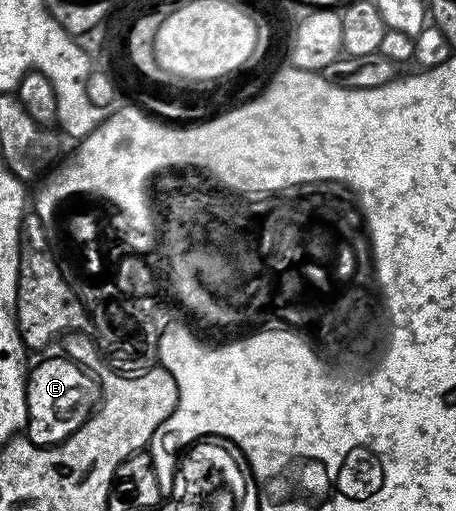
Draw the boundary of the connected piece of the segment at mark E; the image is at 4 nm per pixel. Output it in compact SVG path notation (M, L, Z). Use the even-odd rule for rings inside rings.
M64 354L50 356L31 367L26 396L28 423L25 435L35 446L45 448L64 442L79 431L104 399L99 379Z

